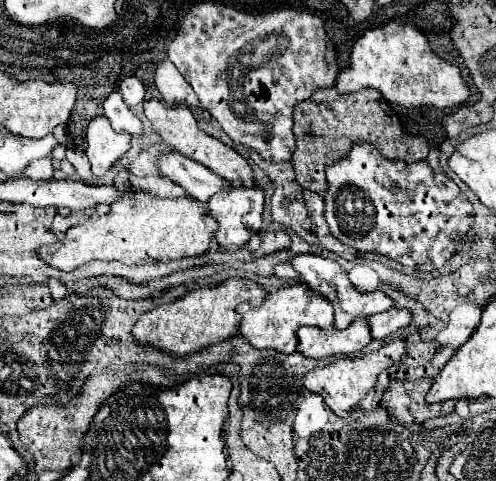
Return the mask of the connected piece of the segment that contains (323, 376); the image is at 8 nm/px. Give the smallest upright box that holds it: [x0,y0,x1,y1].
[303,339,405,417]

